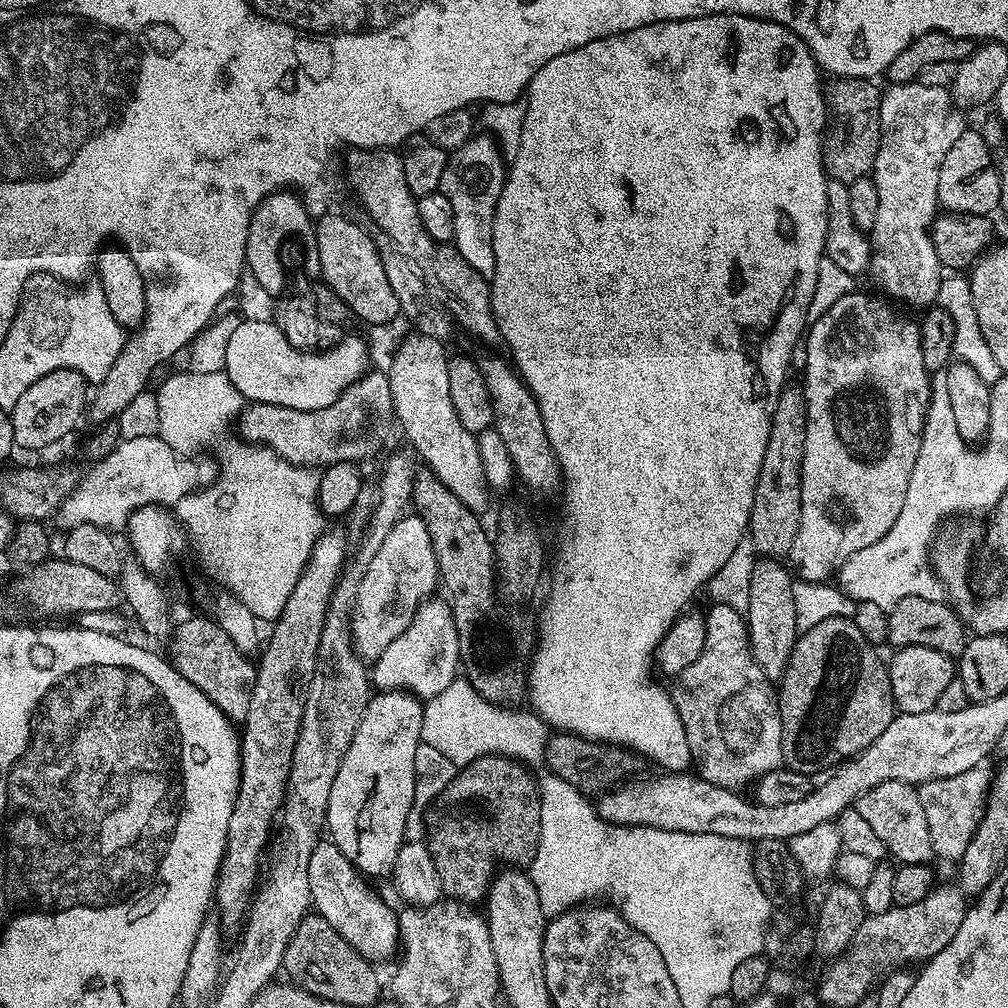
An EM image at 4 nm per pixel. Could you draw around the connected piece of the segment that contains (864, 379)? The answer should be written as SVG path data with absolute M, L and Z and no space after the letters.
M848 292L840 296L820 317L811 321L803 341L804 348L804 384L802 391L806 404L806 450L802 458L802 518L798 522L798 534L790 553L791 567L801 580L810 582L828 582L837 575L844 562L858 550L865 549L875 540L882 539L898 518L902 501L905 499L910 474L917 461L920 435L923 432L924 415L927 414L928 401L931 398L932 381L930 370L922 362L922 338L920 325L914 319L907 320L900 312L891 308L879 295L867 296L864 292Z

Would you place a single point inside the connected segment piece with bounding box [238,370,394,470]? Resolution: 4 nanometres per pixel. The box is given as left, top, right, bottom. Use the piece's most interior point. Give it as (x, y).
(353, 428)

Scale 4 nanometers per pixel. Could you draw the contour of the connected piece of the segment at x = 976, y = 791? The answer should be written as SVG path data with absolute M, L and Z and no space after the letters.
M987 767L971 768L950 778L927 780L919 785L922 810L926 810L926 823L930 825L930 842L933 853L944 860L958 862L966 854L966 846L984 817L984 805L988 802L990 772Z

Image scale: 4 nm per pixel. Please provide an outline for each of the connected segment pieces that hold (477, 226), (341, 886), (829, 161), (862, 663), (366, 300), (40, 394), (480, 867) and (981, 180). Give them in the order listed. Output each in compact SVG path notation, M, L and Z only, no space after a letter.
M473 134L461 148L450 153L438 189L450 198L450 206L454 206L454 247L473 270L485 278L494 274L494 214L505 175L506 160L500 145L487 134Z
M322 838L316 844L309 859L309 885L315 913L324 917L350 946L354 946L369 960L377 962L397 953L399 917L395 910L393 912L380 897L366 888L366 884L367 881L331 839Z
M841 76L826 88L828 122L824 142L824 171L834 180L850 185L871 173L875 155L872 151L880 142L881 85L871 79Z
M826 618L826 622L818 622L818 626L812 626L810 630L800 632L796 637L796 645L788 659L788 665L783 676L778 681L778 703L780 705L780 721L782 722L782 754L784 755L783 767L790 772L797 774L817 774L823 773L825 770L835 769L846 760L858 755L862 750L866 750L870 746L870 742L874 742L874 738L878 738L878 734L882 734L882 730L886 730L886 726L890 726L890 722L898 715L896 703L892 701L892 687L890 686L890 678L888 677L887 663L878 653L877 645L866 642L866 638L862 638L862 630L858 630L858 626L850 618Z
M324 216L315 221L320 276L338 298L348 308L353 317L365 320L365 325L388 323L395 316L401 315L400 303L390 290L386 270L382 270L382 258L371 235L363 232L352 220L344 216Z
M69 368L54 370L38 378L38 382L34 382L34 386L30 386L30 390L26 390L26 394L22 394L22 398L18 398L10 410L15 447L48 448L58 443L63 436L70 435L84 408L84 388L84 376Z
M483 756L463 765L458 775L435 799L432 809L432 829L426 835L426 843L442 882L442 893L447 899L459 900L469 906L479 905L479 900L481 903L488 895L499 860L505 860L503 863L508 866L531 864L540 841L540 791L536 788L535 775L517 760L505 756Z
M965 130L962 138L950 146L938 170L939 207L948 214L988 216L999 209L999 182L990 151L976 130Z

